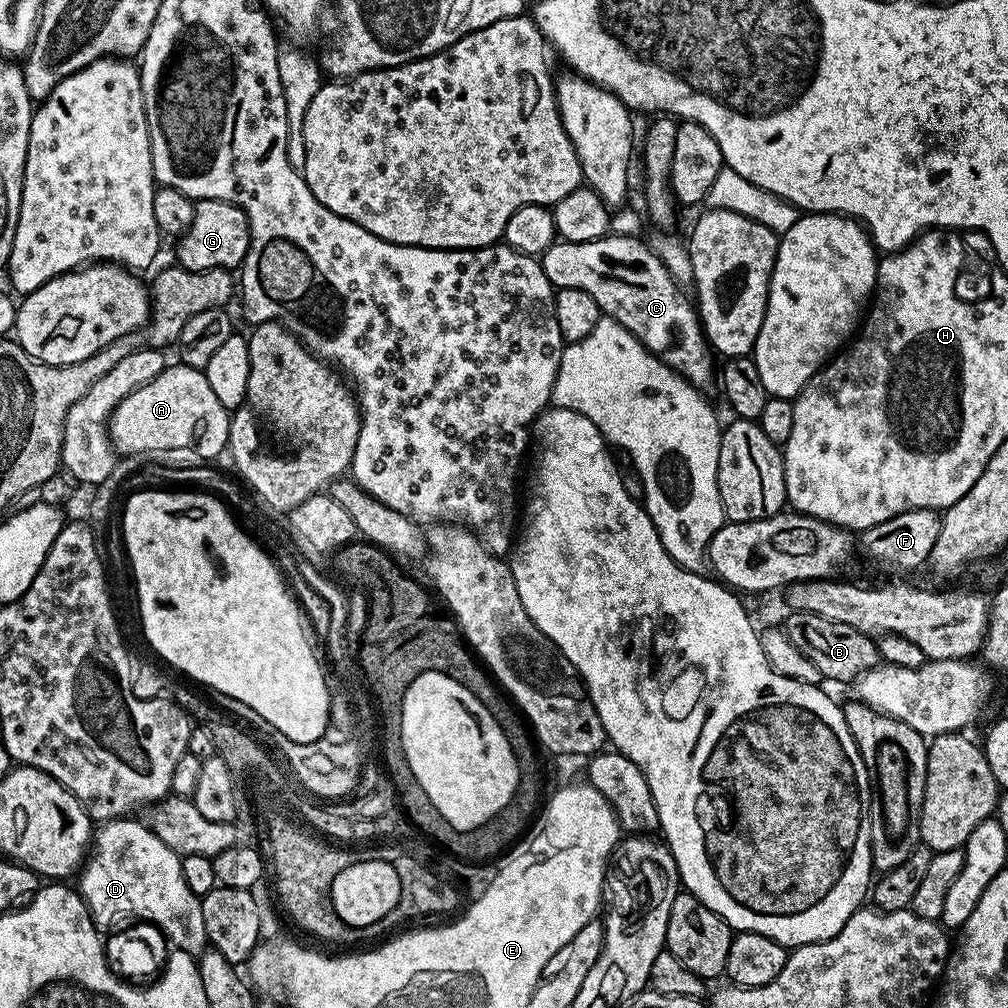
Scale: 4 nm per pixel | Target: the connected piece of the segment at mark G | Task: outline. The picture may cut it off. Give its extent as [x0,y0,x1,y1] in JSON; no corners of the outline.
[175,200,250,270]

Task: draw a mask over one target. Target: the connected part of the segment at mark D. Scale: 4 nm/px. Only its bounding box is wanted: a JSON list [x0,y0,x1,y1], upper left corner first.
[78,818,208,957]

